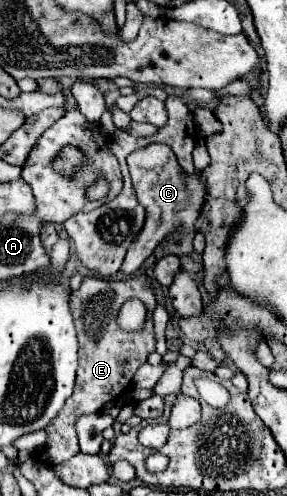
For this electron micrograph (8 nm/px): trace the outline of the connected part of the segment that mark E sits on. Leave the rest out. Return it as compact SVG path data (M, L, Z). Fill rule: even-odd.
M145 274L141 276L129 276L127 280L103 280L103 278L85 278L81 288L71 294L71 312L75 318L77 328L77 340L79 340L79 368L77 368L77 382L73 396L65 402L61 412L53 418L53 424L45 428L47 442L43 452L39 452L39 460L55 466L79 452L77 444L77 432L75 432L75 420L81 414L97 412L109 400L117 400L123 392L131 388L133 374L141 364L147 362L147 356L155 352L155 332L151 324L151 312L157 306L151 282ZM139 298L143 300L149 316L147 324L143 324L137 332L125 332L117 324L117 312L119 308L129 300Z

